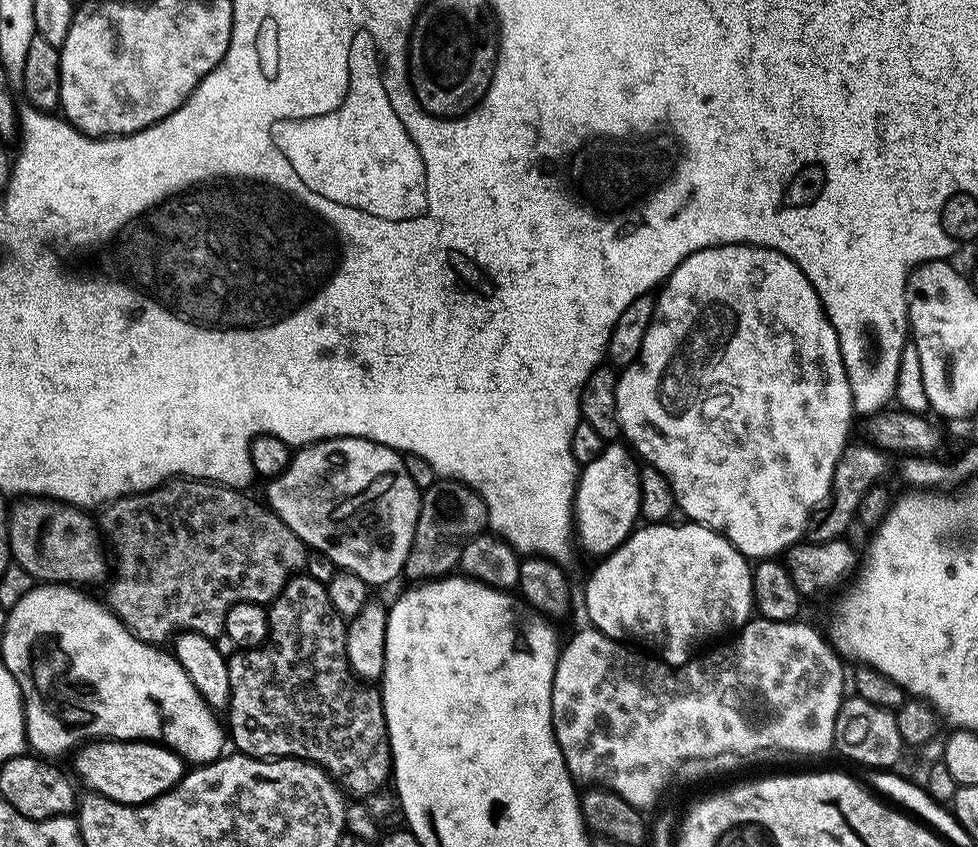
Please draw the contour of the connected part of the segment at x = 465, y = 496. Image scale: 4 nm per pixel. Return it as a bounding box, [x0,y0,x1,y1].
[403,478,488,578]

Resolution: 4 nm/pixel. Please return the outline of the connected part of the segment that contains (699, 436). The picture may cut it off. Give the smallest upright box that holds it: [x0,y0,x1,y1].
[616,244,854,558]

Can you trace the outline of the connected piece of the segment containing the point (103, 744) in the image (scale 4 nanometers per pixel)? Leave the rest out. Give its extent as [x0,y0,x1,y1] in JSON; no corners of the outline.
[75,740,186,804]

